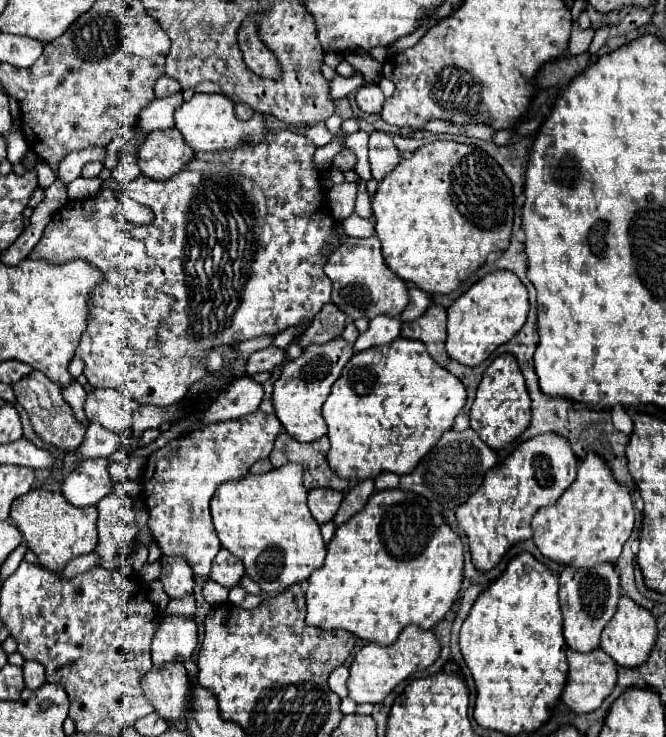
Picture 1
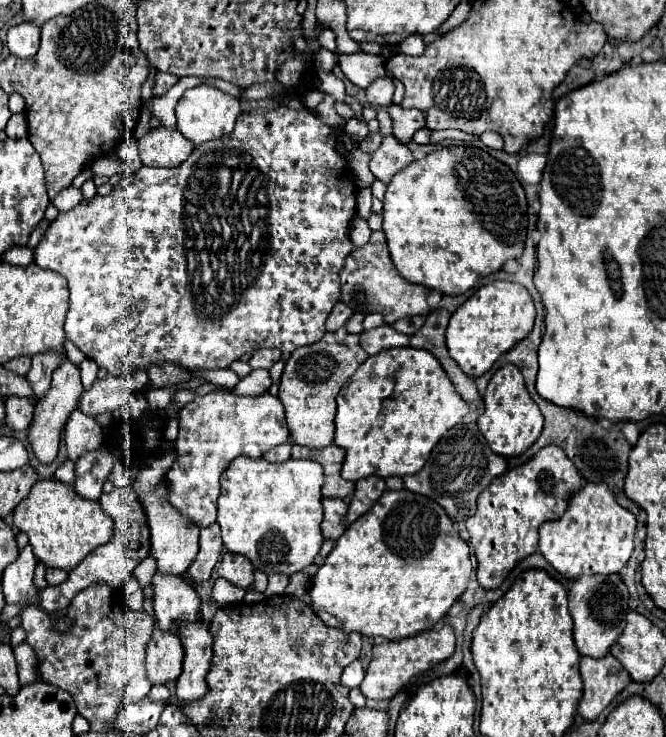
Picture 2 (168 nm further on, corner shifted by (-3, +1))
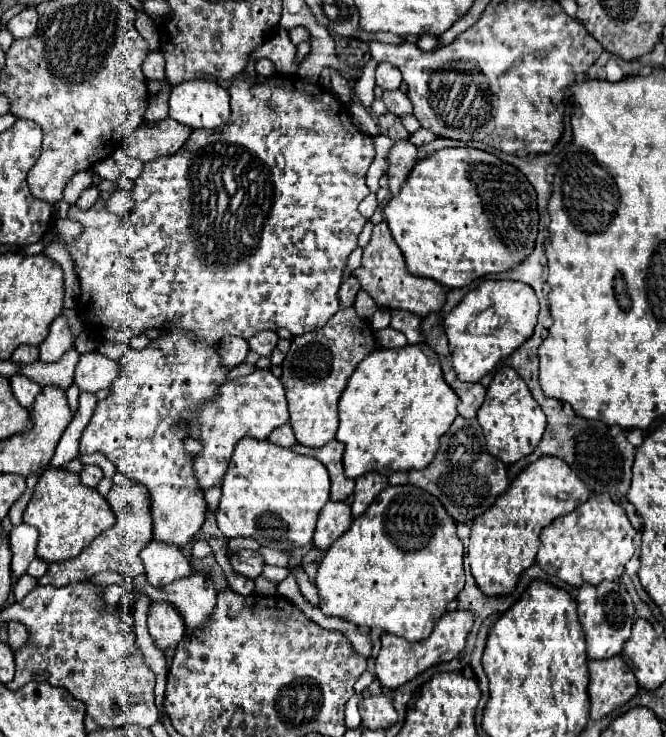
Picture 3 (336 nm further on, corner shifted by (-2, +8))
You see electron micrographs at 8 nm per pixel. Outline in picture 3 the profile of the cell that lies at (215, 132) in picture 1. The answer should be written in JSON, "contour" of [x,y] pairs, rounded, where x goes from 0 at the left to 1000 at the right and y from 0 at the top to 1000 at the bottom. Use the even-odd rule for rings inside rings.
{"contour":[[[282,109],[255,125],[255,160],[294,174],[327,174],[345,160],[345,128],[321,111]]]}

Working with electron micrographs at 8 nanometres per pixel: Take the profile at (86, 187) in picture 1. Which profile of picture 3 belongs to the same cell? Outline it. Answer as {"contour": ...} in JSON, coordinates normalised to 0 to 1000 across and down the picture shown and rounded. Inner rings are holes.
{"contour":[[[138,250],[138,252],[132,252],[132,255],[120,263],[120,269],[117,269],[114,280],[117,280],[117,282],[123,282],[123,285],[132,285],[144,271],[147,271],[147,255]]]}

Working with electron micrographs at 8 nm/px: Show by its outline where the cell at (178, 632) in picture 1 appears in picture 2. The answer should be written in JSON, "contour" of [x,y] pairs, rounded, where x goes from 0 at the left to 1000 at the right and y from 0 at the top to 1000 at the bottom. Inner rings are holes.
{"contour":[[[233,775],[227,791],[230,824],[245,856],[257,856],[260,845],[284,845],[296,840],[302,813],[278,783],[251,783],[251,777]]]}

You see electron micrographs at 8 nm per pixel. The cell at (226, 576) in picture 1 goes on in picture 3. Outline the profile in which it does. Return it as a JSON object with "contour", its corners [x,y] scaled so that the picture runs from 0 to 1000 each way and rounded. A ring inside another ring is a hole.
{"contour":[[[363,746],[363,749],[354,749],[354,752],[345,754],[345,765],[348,765],[348,771],[351,771],[354,779],[381,787],[393,776],[396,760],[393,760],[393,754],[387,749]]]}

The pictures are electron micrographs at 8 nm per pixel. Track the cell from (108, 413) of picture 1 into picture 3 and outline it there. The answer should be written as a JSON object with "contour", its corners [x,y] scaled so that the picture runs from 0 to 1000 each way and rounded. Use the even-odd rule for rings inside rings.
{"contour":[[[132,478],[120,483],[111,505],[111,518],[120,532],[144,535],[150,529],[165,529],[177,516],[177,494],[150,478]]]}

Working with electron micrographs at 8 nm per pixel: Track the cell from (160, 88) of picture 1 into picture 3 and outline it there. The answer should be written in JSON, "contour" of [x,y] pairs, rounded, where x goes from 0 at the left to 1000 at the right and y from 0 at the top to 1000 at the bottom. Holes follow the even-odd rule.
{"contour":[[[225,71],[213,87],[213,98],[219,100],[222,109],[246,109],[249,95],[246,95],[246,79],[237,71]]]}

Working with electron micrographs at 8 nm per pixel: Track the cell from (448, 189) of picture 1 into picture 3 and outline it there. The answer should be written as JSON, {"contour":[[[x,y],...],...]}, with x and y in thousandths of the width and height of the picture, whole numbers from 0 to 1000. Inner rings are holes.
{"contour":[[[688,198],[688,201],[664,201],[634,217],[628,217],[628,223],[619,228],[619,233],[613,236],[610,247],[604,250],[601,261],[595,266],[586,269],[586,274],[577,282],[577,293],[583,301],[583,309],[589,315],[592,328],[598,331],[598,336],[604,339],[607,350],[610,350],[610,361],[619,372],[625,374],[637,374],[637,377],[649,377],[658,385],[670,388],[670,391],[691,391],[691,388],[703,388],[709,380],[733,374],[733,372],[745,372],[745,369],[757,369],[763,364],[769,364],[769,358],[784,355],[796,339],[802,336],[802,326],[808,318],[808,285],[805,285],[805,261],[796,252],[796,247],[790,244],[790,239],[772,228],[769,223],[760,223],[754,217],[748,217],[742,209],[733,209],[727,204],[718,201],[703,201],[703,198]]]}

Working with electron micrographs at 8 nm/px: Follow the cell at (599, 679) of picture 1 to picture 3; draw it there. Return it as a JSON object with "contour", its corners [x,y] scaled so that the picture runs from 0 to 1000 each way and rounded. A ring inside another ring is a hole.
{"contour":[[[934,890],[886,896],[886,974],[901,977],[958,939],[958,925]]]}

